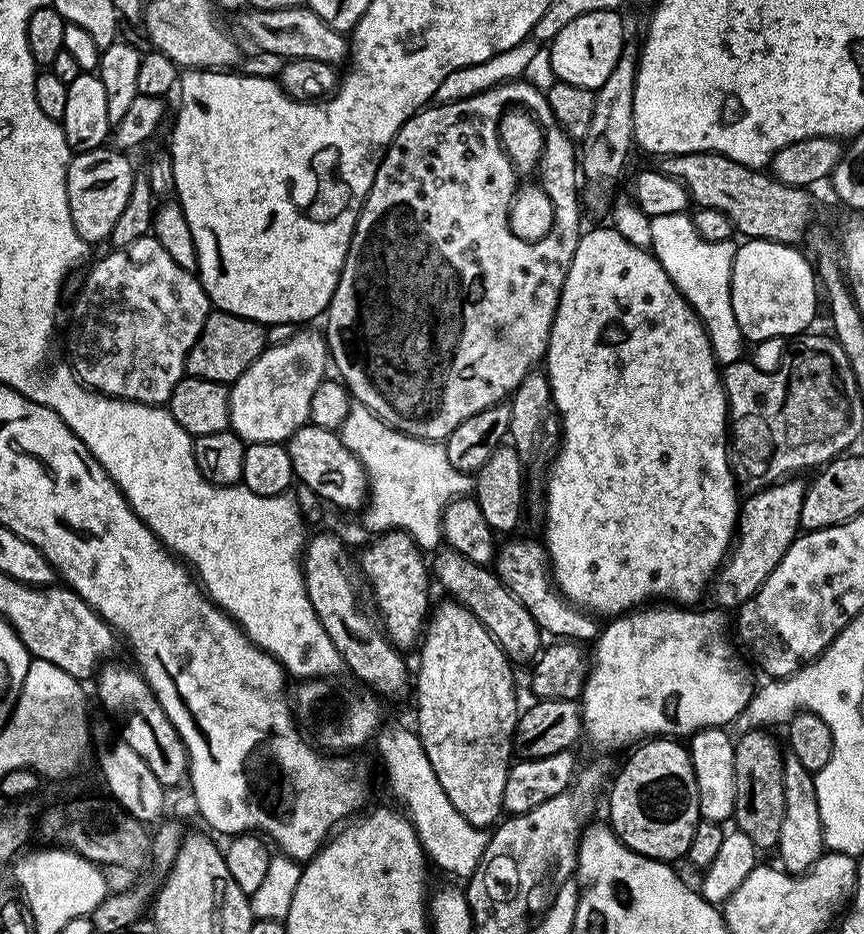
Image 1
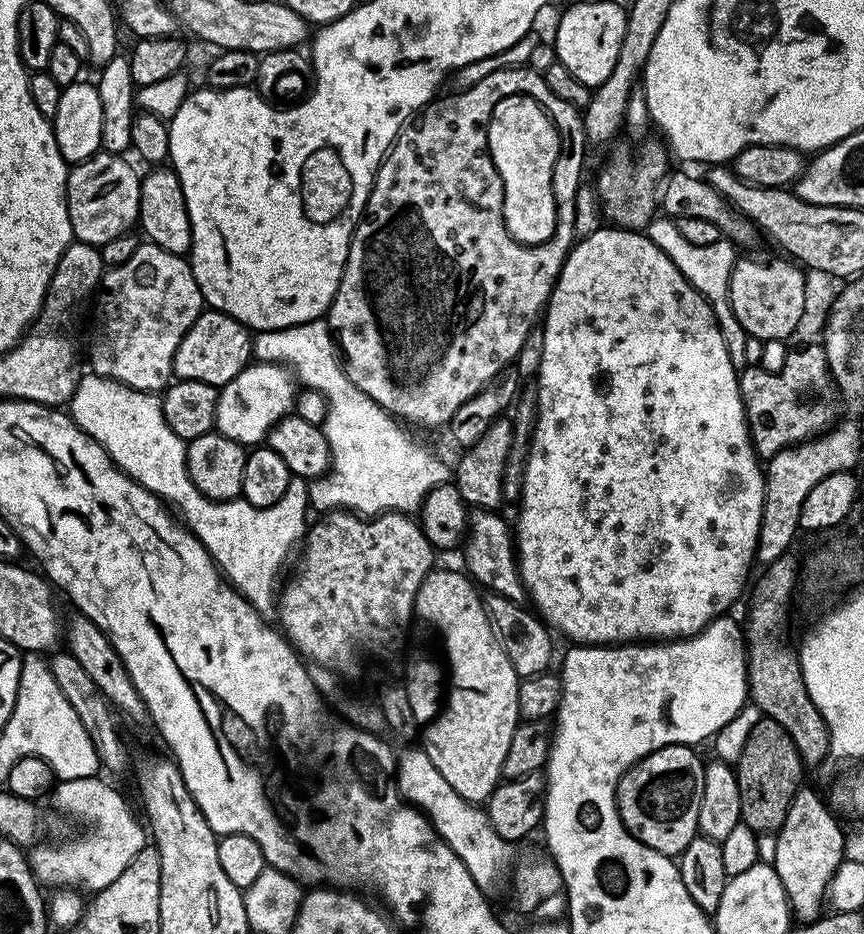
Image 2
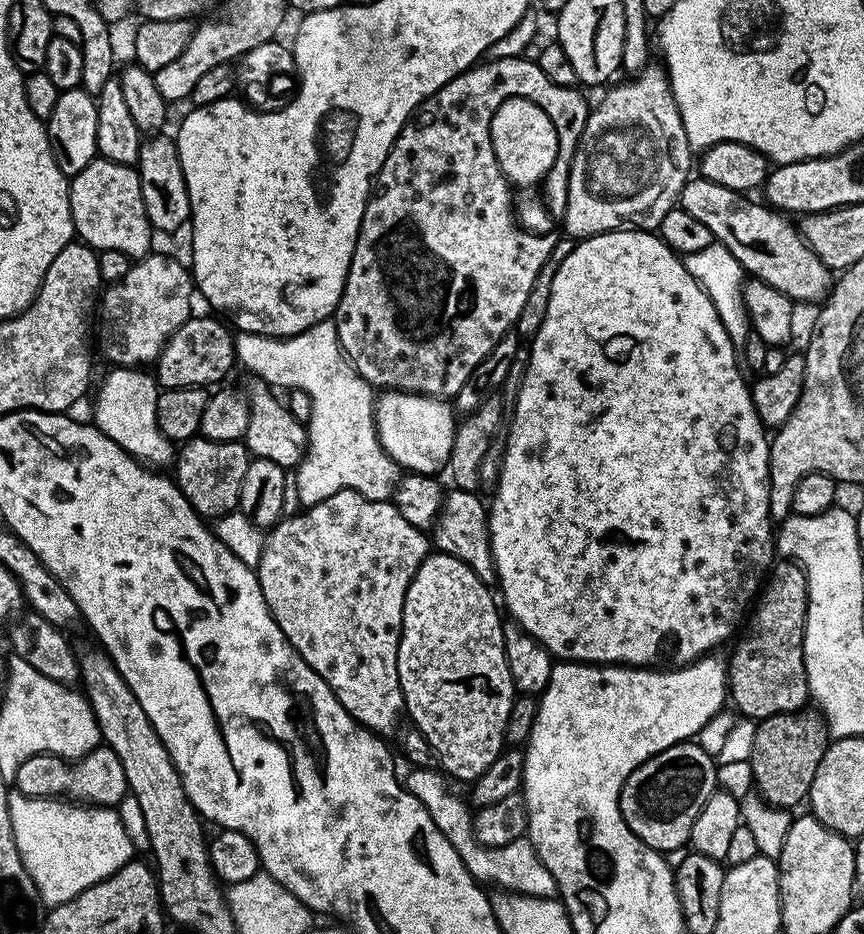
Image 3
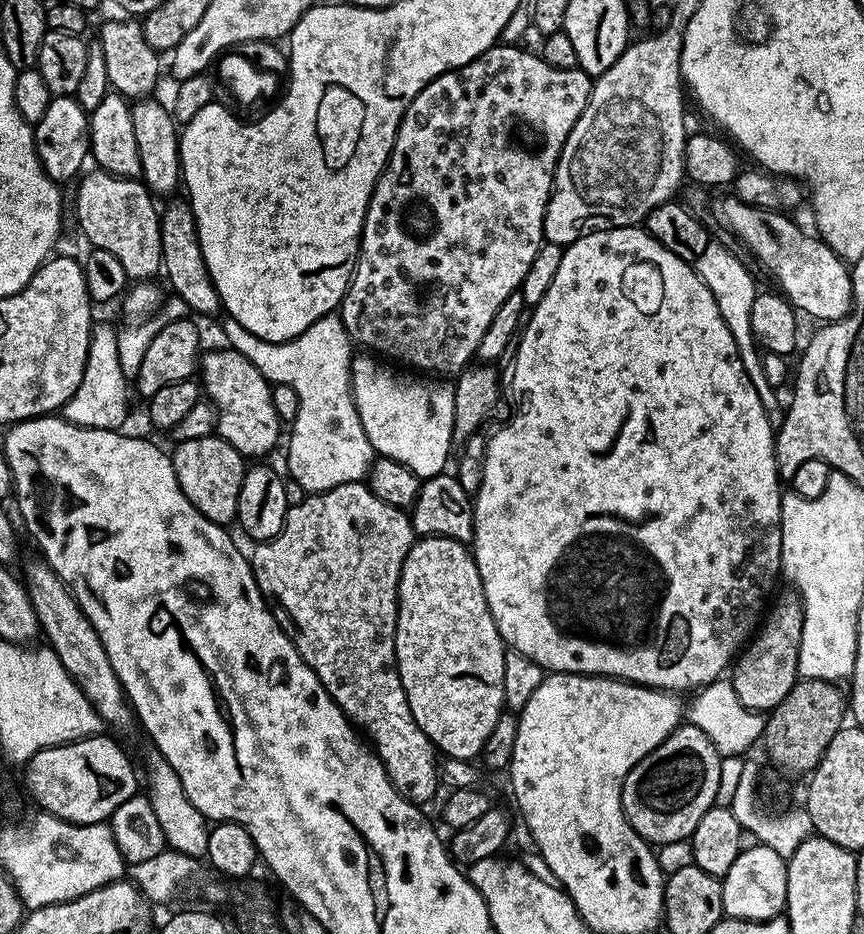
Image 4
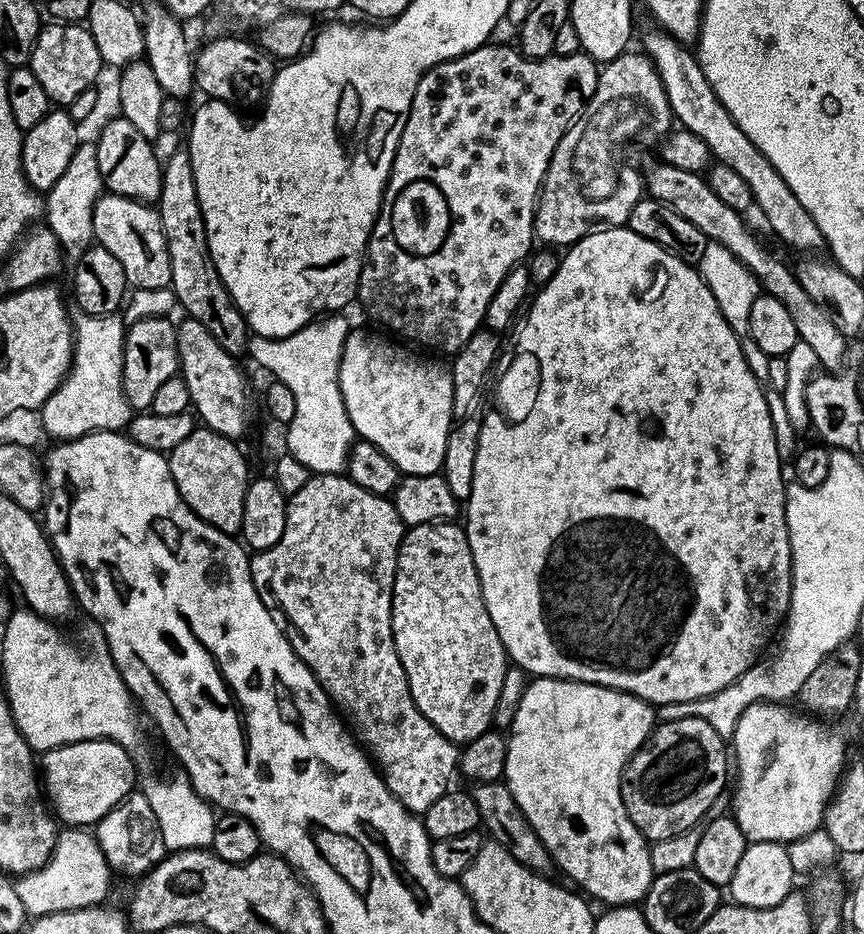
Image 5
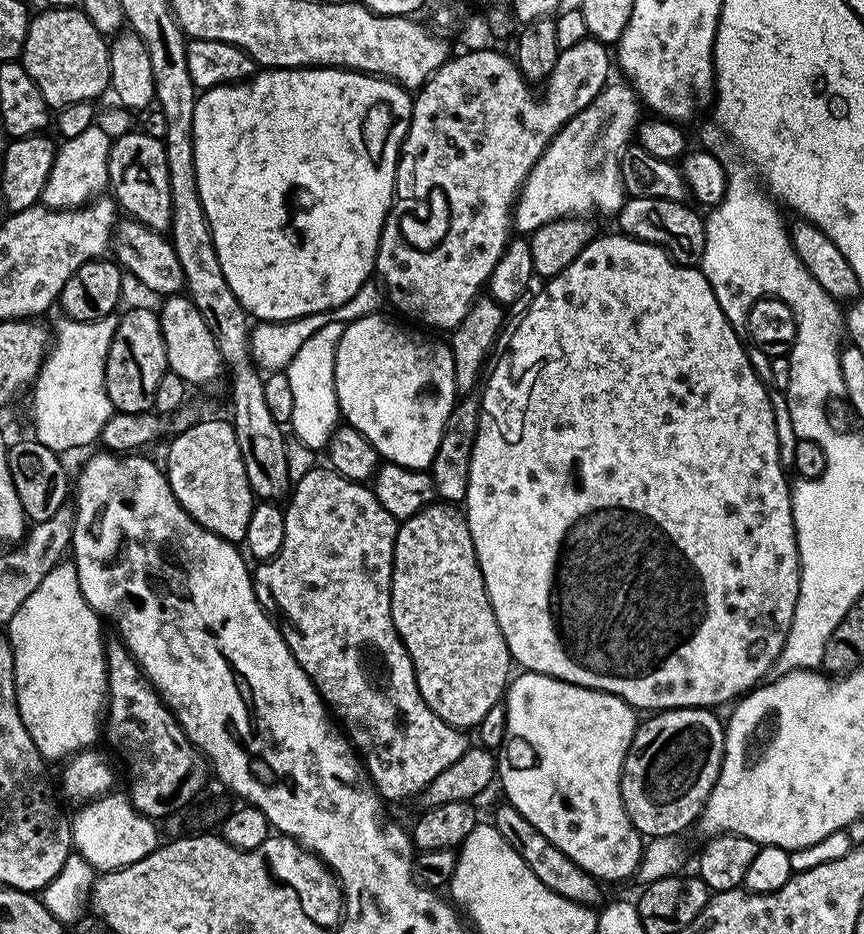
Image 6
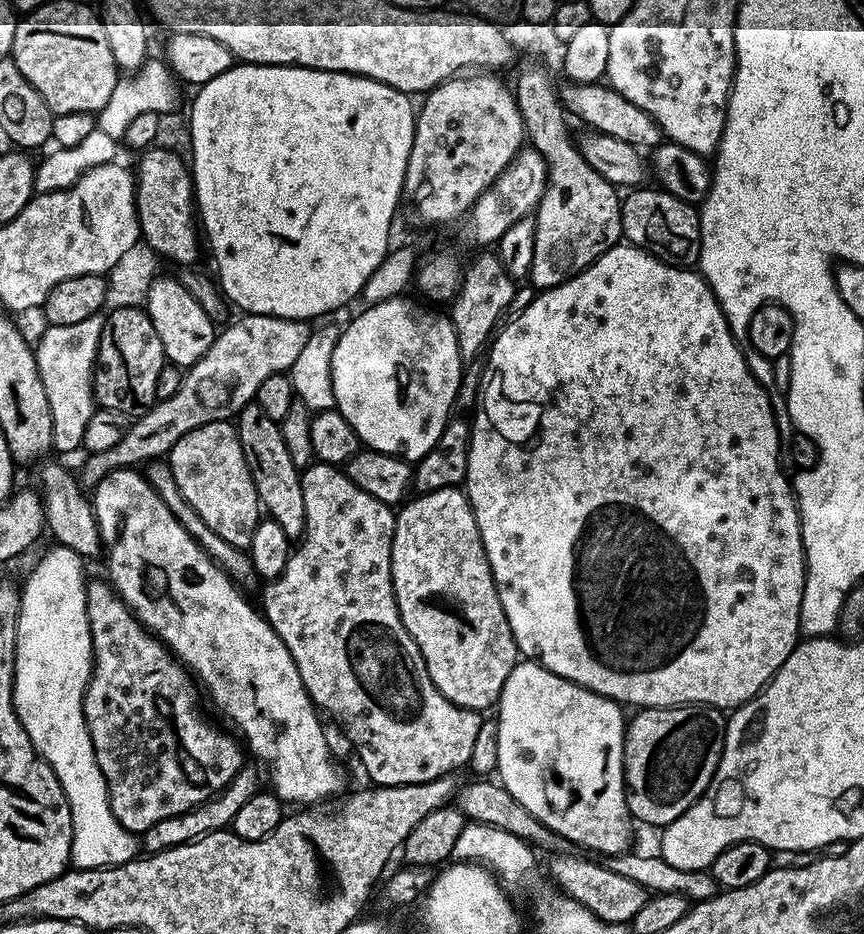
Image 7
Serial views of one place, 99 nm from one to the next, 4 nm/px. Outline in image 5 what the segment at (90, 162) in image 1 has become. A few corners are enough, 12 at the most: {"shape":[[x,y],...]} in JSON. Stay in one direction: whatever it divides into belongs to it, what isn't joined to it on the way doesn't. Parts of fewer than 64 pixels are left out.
{"shape":[[101,194],[95,243],[118,258],[133,289],[171,285],[160,215]]}

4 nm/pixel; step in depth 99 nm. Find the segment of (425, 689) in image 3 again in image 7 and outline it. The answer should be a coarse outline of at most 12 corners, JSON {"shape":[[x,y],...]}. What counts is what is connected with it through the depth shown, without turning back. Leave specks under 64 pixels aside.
{"shape":[[467,491],[396,512],[392,585],[434,686],[485,710],[518,653]]}

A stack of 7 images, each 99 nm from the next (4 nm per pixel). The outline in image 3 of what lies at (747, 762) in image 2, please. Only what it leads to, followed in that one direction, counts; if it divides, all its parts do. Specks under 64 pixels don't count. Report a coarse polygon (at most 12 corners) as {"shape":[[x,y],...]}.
{"shape":[[823,715],[756,725],[750,761],[765,804],[807,801],[830,743]]}

